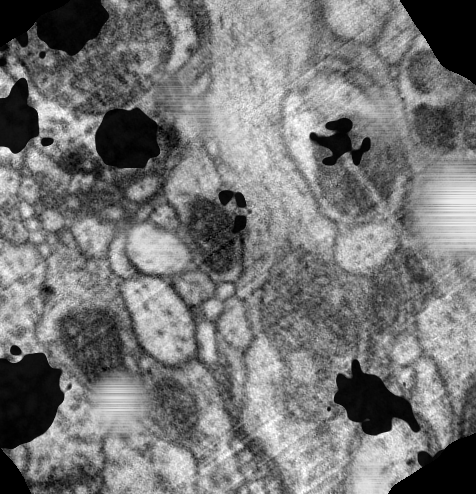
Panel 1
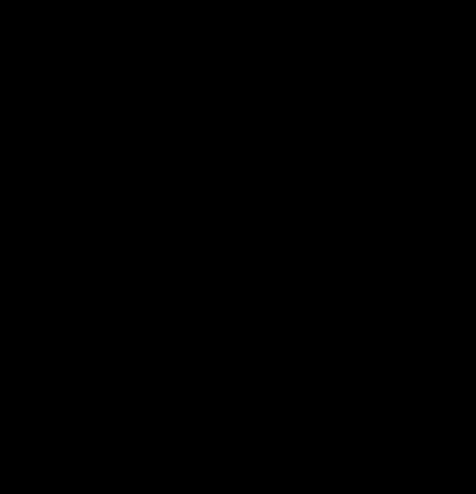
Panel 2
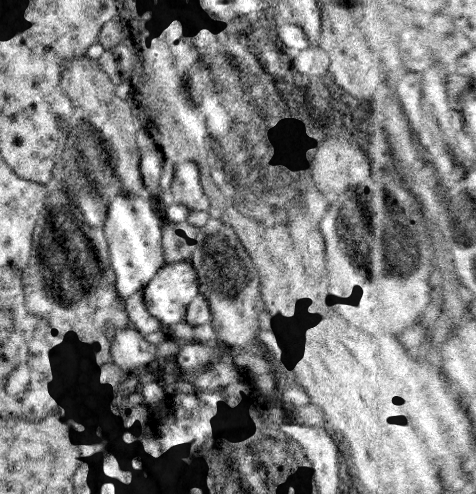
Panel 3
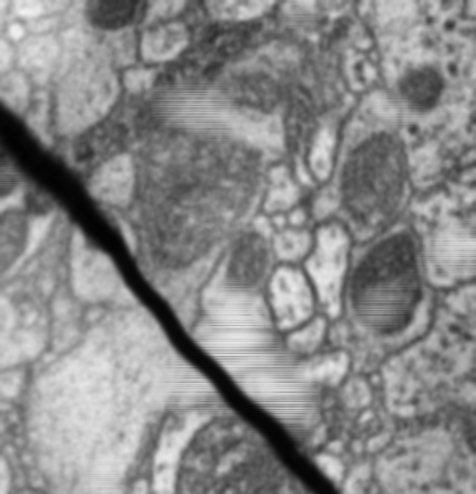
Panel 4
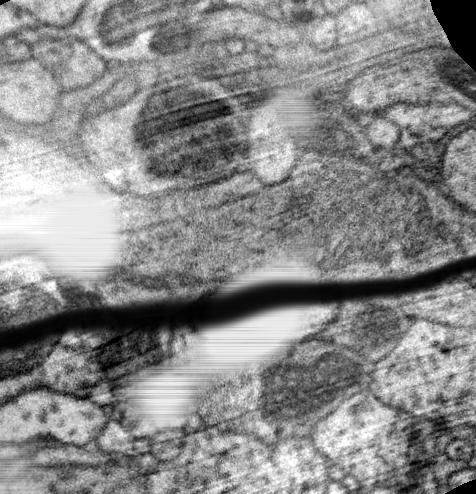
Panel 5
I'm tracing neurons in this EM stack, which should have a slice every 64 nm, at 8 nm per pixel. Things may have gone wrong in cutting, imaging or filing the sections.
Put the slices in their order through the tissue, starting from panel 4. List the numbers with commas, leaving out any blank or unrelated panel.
4, 3, 1, 5

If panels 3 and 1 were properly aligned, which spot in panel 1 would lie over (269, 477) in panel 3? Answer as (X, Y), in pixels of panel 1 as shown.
(125, 44)

